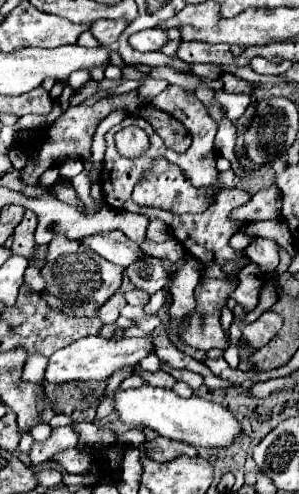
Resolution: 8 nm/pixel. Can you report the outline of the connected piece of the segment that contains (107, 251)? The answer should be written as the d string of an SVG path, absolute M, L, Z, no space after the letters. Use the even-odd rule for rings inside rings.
M121 230L85 236L79 242L83 242L93 252L97 252L99 256L103 256L109 262L119 264L119 266L127 266L129 262L135 262L143 256L143 252L137 250L137 244L133 240L129 240Z

